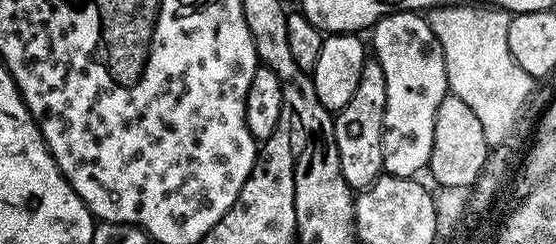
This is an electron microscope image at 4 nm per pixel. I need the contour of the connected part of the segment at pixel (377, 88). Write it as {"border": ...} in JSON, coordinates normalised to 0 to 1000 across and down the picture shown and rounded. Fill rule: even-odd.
{"border":[[[676,242],[658,246],[646,307],[646,357],[631,389],[631,422],[604,467],[599,500],[603,602],[610,619],[613,730],[628,754],[629,779],[655,783],[687,721],[689,619],[685,574],[692,533],[692,443],[696,439],[696,307]]]}

